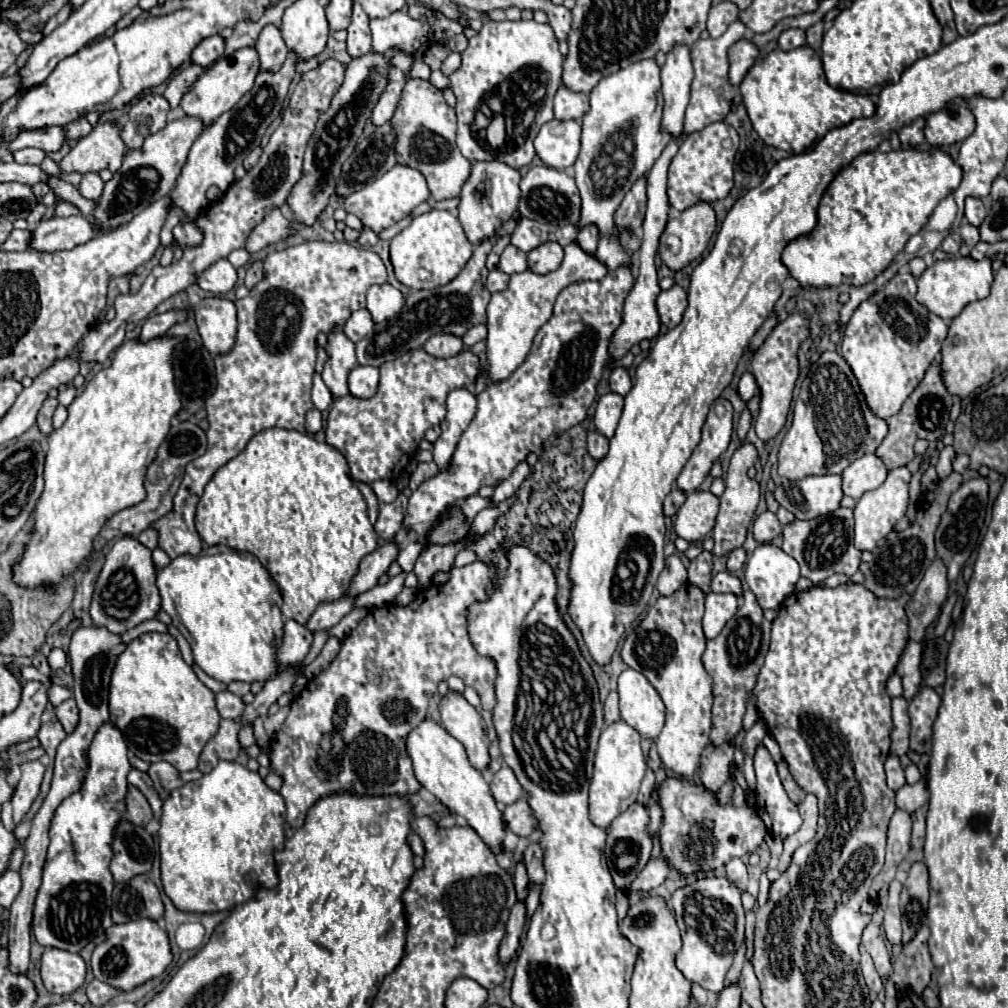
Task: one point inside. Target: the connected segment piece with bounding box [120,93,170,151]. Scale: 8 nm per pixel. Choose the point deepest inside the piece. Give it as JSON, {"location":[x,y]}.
{"location":[148,114]}

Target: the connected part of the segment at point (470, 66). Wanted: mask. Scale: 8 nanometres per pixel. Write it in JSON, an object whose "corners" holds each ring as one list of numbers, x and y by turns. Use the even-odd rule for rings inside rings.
{"corners":[[486,21,476,37,470,39,466,51,462,51,462,67,450,75,452,91,456,95,458,117,458,147,468,161,502,161,512,169,530,165,536,149,534,139,540,127,554,119,552,99,562,83,562,53,550,25,536,21],[498,91,508,91,514,101,514,131,508,131,502,147,492,149,486,141,486,129,480,129,474,119,478,117,484,97]]}

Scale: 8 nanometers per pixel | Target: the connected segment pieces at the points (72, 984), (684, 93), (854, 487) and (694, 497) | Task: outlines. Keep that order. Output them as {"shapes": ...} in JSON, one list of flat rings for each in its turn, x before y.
{"shapes":[[[48,947,42,953,42,981,46,989,54,995,70,995,74,993,86,977,86,963,78,953,62,951]],[[678,45,666,55,666,65,662,67,662,131,672,135,674,139,678,139,684,133,684,111,690,99,692,79,694,71,690,61,690,49]],[[864,455,856,459,842,473,842,491,844,495,858,501,866,491,880,487,886,479,886,467,876,455]],[[692,491,676,513,674,531,686,541,702,541,716,523,720,499,710,491]]]}

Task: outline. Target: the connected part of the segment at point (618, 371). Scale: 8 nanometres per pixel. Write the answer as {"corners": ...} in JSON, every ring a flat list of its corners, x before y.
{"corners":[[616,367,610,375,610,391,624,397,630,391,630,387,632,387,632,381,628,377,628,371,622,367]]}

